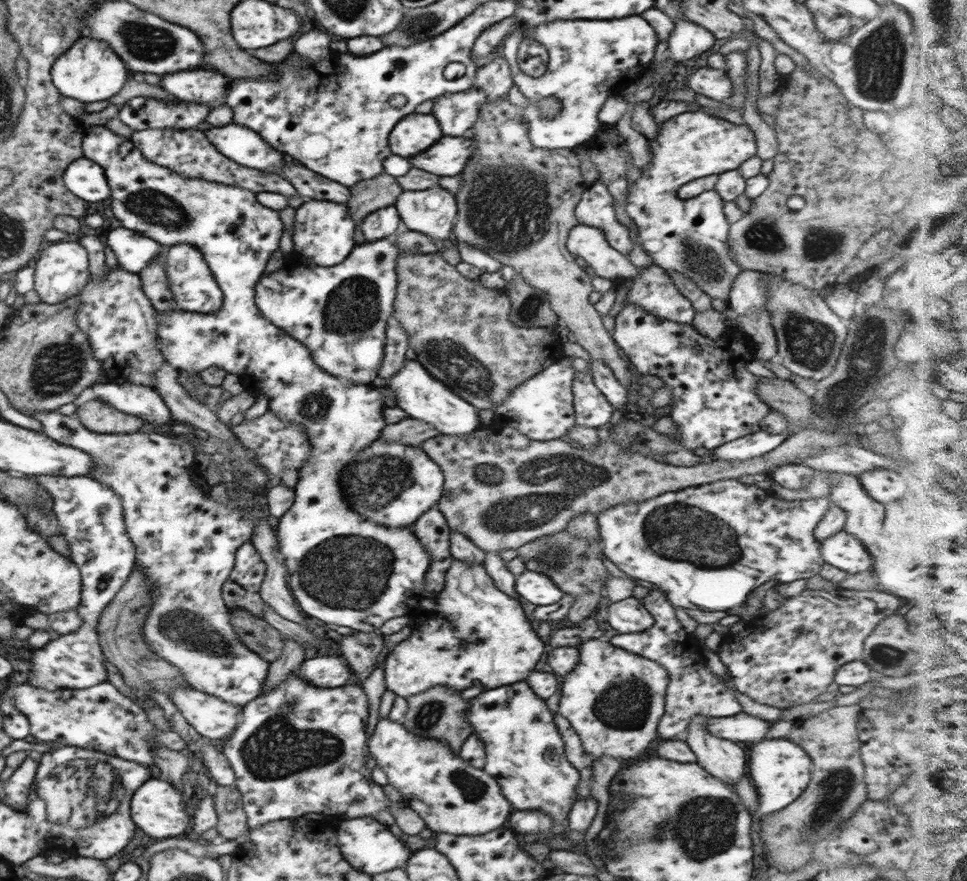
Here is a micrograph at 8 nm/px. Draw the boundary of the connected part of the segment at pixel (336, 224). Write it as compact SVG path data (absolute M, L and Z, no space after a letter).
M304 199L303 203L295 209L293 252L317 266L332 267L341 264L357 246L354 242L354 230L356 230L356 224L345 204Z

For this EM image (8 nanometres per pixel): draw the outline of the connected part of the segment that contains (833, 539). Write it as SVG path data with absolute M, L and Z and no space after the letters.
M844 530L825 538L820 543L824 562L844 570L848 575L873 568L873 558L862 541Z

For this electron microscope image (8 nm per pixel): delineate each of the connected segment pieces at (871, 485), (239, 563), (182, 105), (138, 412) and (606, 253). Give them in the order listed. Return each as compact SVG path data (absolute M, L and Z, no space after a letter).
M877 468L863 472L858 477L864 490L876 502L882 504L898 500L900 494L906 492L905 483L901 481L900 469Z
M245 542L235 554L235 565L222 585L222 598L228 607L239 606L254 616L263 618L265 604L260 596L265 564L256 547Z
M136 96L120 106L117 117L134 131L175 127L186 130L202 124L210 111L205 104Z
M104 382L92 388L96 399L103 400L116 410L137 416L144 422L166 427L174 423L170 409L152 387Z
M578 224L570 229L566 248L572 255L582 257L598 277L625 281L638 275L638 268L626 256L610 247L602 229Z

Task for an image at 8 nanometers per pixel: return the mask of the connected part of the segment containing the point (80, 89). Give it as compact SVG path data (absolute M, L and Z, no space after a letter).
M80 36L52 65L51 79L63 96L85 103L100 102L109 100L124 86L124 82L128 80L126 66L107 42Z

